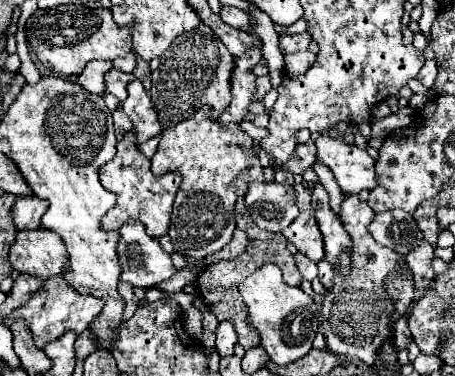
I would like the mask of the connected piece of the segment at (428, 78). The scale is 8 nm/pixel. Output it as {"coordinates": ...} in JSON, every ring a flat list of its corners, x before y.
{"coordinates":[[426,60,426,64,422,66,422,70,420,70,420,74,418,74,418,80,420,80,426,88,432,88,432,84,434,84,434,80,436,80,436,72,438,72,436,60]]}

